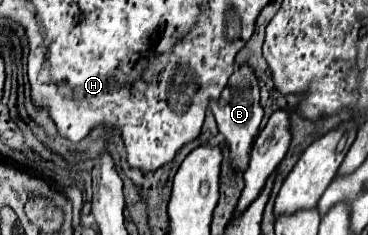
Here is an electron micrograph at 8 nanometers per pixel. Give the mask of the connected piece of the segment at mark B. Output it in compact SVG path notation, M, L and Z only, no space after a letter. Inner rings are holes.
M248 65L236 67L234 75L230 77L226 89L222 91L220 99L210 103L210 109L216 117L218 123L218 131L224 137L224 143L228 147L228 161L230 161L230 169L234 173L244 173L248 169L250 163L250 153L252 153L252 145L258 137L258 129L260 129L260 121L264 117L264 109L260 105L260 87L258 87L258 79L254 75L254 71Z

